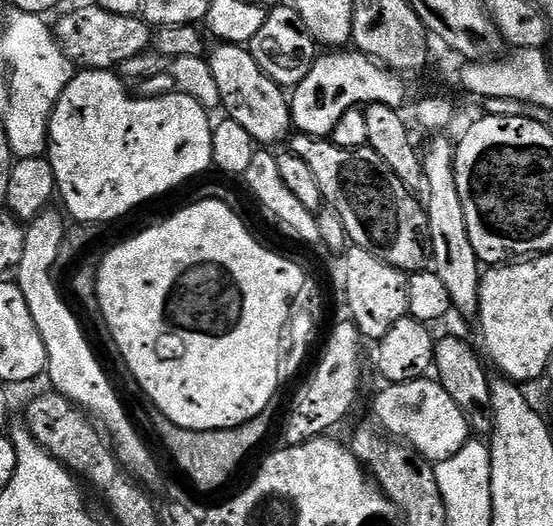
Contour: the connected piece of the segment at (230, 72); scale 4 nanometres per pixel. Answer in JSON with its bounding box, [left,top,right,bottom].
[207,43,293,145]

